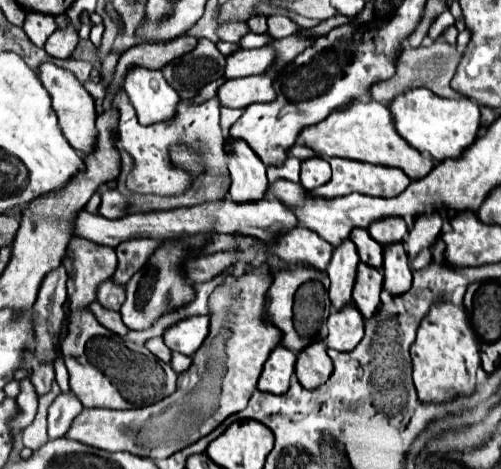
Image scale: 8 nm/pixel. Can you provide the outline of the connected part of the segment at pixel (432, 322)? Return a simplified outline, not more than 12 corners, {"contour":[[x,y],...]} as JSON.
{"contour":[[435,304],[411,346],[423,404],[475,392],[479,338]]}

